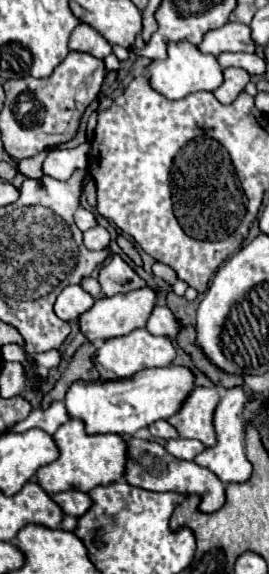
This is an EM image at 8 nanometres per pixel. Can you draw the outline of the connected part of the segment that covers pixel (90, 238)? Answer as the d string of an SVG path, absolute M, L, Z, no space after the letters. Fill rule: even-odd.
M94 226L84 232L84 244L90 250L104 250L108 248L108 242L110 242L110 234L102 226Z

